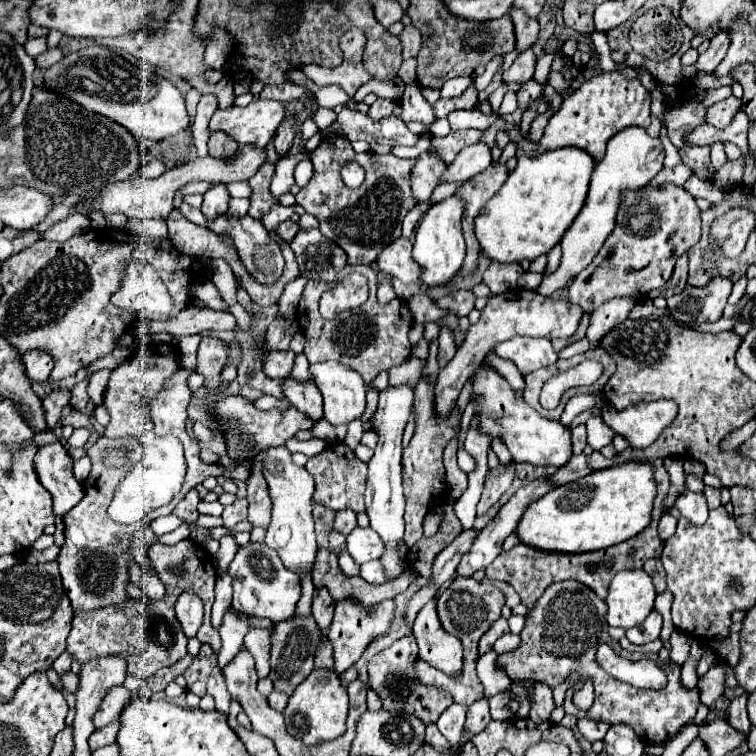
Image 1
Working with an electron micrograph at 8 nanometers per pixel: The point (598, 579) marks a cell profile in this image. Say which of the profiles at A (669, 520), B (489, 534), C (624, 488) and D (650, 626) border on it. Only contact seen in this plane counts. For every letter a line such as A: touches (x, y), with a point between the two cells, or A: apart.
A: touches (657, 528)
B: touches (494, 559)
C: touches (606, 547)
D: apart

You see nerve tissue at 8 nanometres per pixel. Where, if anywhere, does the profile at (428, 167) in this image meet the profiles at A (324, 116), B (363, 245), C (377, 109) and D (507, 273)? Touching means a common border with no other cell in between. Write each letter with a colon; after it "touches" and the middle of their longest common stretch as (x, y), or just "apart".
A: apart
B: touches (410, 183)
C: apart
D: apart

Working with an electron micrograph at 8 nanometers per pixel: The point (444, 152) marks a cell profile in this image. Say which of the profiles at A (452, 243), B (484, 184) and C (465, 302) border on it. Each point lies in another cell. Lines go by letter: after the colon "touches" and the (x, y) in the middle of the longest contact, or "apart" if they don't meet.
A: apart
B: apart
C: apart

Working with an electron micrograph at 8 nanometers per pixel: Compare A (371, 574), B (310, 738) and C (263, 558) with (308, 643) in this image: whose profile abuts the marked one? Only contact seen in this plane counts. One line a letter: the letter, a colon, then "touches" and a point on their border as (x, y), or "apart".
A: apart
B: touches (301, 682)
C: touches (284, 620)

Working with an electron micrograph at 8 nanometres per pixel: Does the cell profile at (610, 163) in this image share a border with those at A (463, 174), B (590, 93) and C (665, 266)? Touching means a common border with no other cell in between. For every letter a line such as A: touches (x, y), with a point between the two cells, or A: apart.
A: apart
B: touches (615, 134)
C: touches (611, 230)

